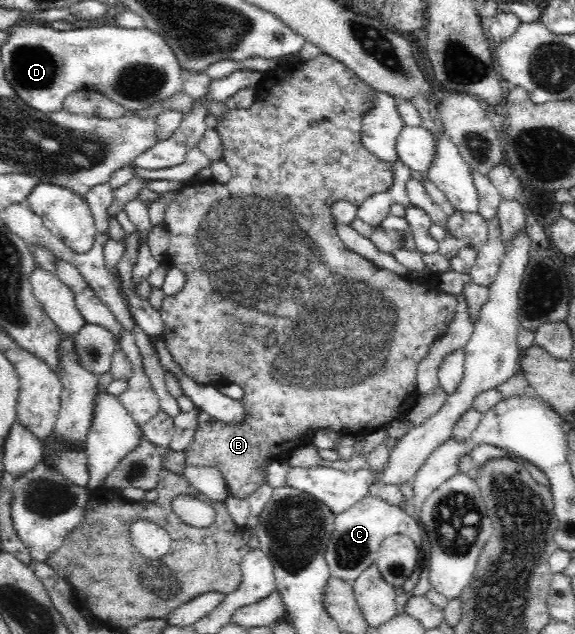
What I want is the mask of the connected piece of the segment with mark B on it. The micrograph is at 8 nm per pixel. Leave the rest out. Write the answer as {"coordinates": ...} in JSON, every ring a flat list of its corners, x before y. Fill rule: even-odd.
{"coordinates":[[323,52,308,61,293,62,289,65,277,64,273,70,264,74,256,90,255,102,250,107,230,110,224,118,218,120,216,131,223,146,222,159,232,170,229,182,203,184,203,186,190,184,189,188,185,188,181,194,178,194,166,209,164,226,170,234,170,243,165,259,184,272,186,281,178,293,166,296,159,310,165,326,161,339,165,342,166,350,171,354,173,361,185,376,200,386,225,383,241,386,243,397,239,402,243,406,243,422,225,424,221,420,215,420,214,424,198,424,194,438,184,454,188,466,217,468,225,479,228,494,245,500,259,486,267,483,266,474,269,474,269,464,286,461,293,450,311,444,312,436,319,429,329,428,343,435,360,436,386,428,393,420,403,419,419,399,416,388,417,368,427,358,429,348,435,342,439,342,441,337,447,336,453,324,456,308,456,297,439,288,438,278,441,273,430,271,429,276,425,276,423,280,416,280,407,279,396,272,389,272,382,268,373,268,375,264,371,260,365,260,353,250,348,250,338,237,336,220,331,212,331,205,335,201,345,200,354,205,360,205,366,198,373,197,374,194,387,190,391,186,392,165,371,154,363,146,361,138,363,120,372,109,376,94,379,92,357,78,357,75,342,62]]}

